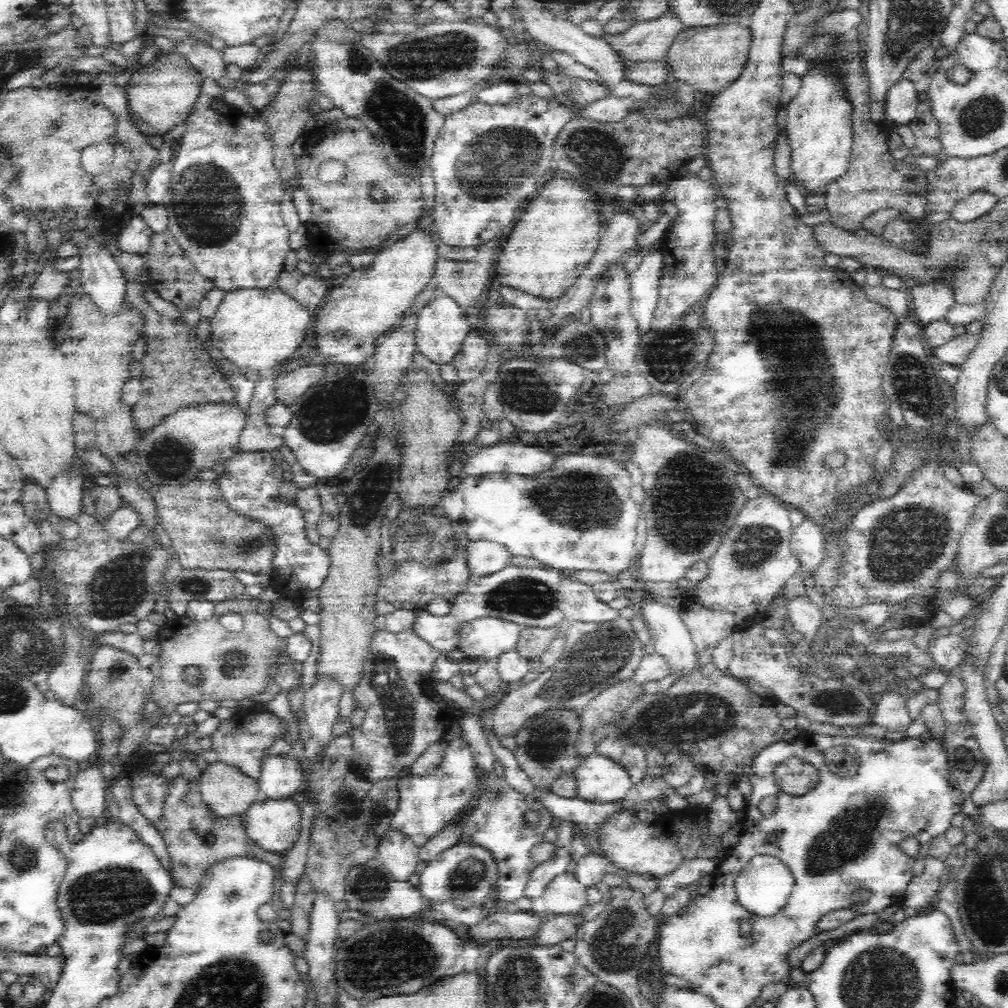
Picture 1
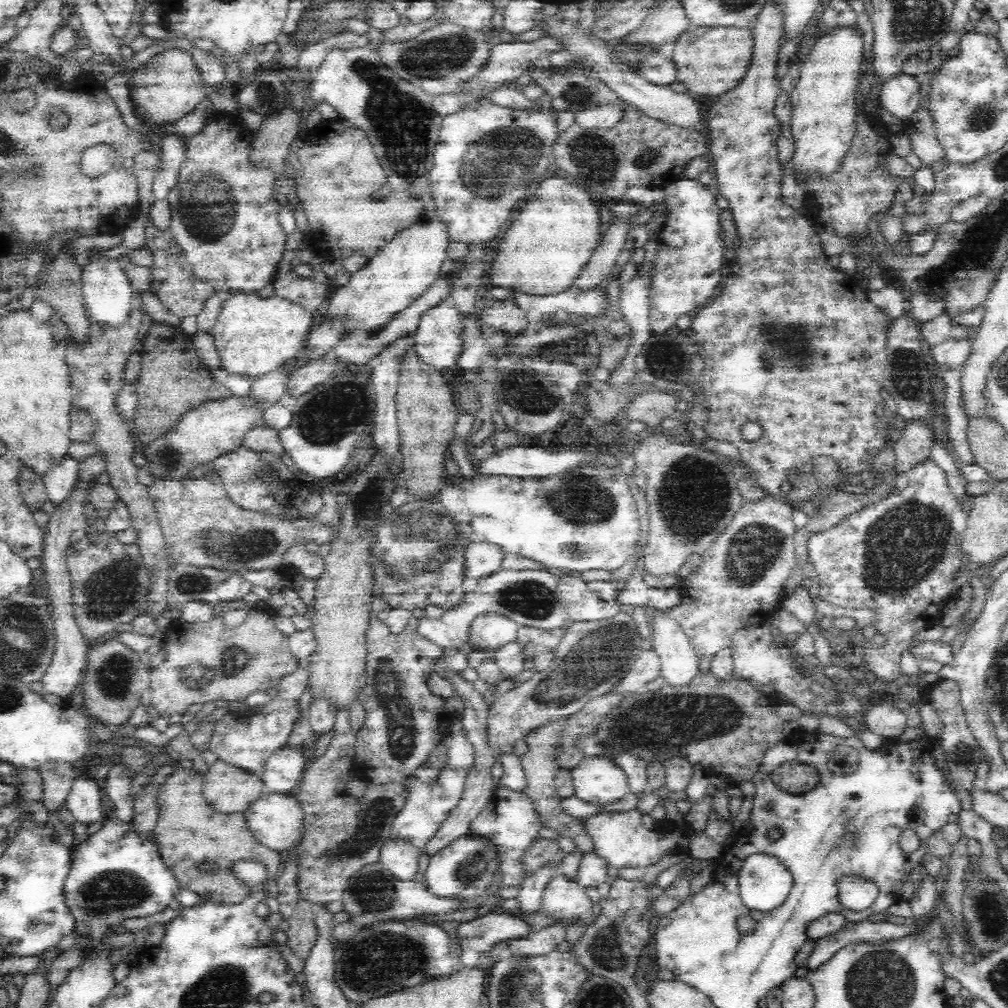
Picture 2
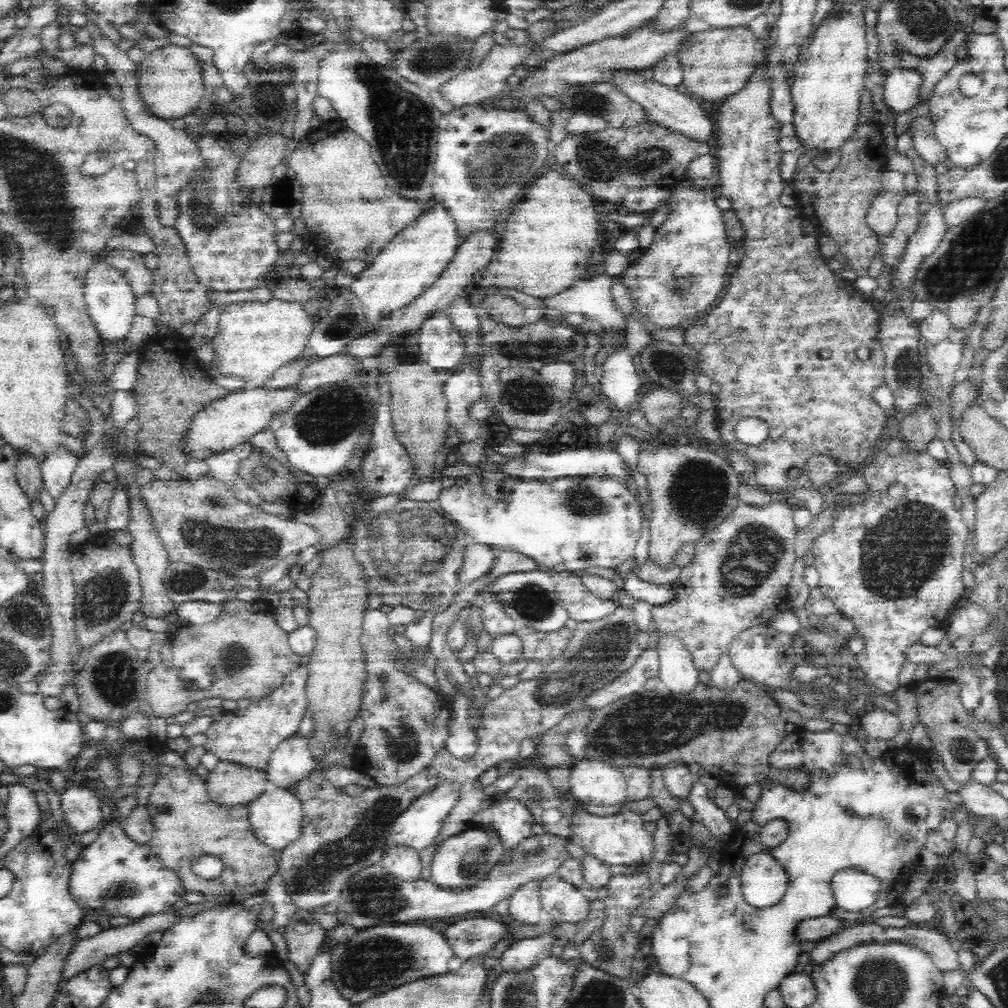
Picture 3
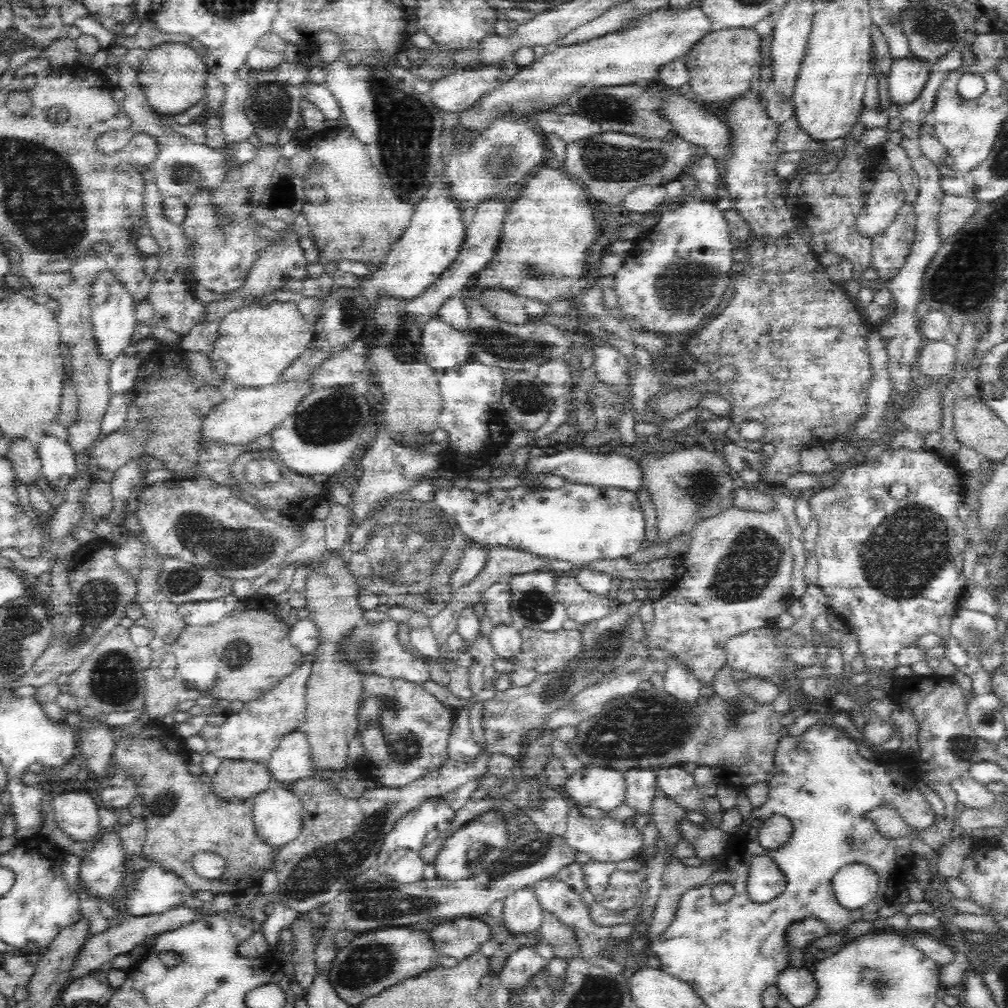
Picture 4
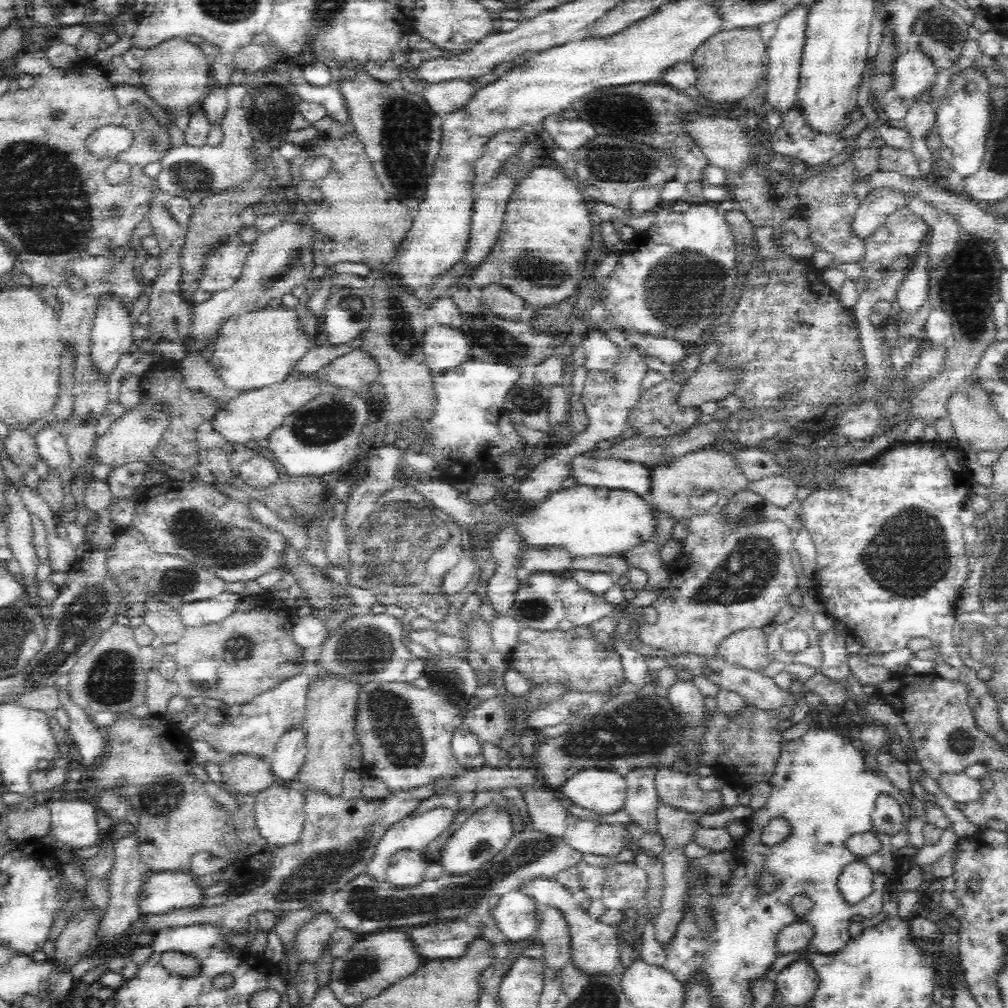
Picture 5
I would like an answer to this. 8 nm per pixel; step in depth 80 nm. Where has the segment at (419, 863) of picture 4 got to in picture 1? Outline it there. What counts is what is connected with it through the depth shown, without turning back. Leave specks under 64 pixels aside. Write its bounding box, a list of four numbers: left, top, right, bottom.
[376,828,419,881]

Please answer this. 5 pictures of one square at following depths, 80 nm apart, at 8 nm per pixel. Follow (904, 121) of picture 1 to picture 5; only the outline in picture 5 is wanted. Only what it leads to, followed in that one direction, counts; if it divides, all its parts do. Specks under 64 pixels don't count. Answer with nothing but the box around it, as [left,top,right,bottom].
[894,44,939,100]

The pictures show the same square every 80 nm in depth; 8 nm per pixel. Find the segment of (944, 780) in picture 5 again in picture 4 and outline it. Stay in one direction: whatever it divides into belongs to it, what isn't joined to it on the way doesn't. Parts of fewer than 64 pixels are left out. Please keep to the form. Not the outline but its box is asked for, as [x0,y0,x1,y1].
[950,774,993,808]

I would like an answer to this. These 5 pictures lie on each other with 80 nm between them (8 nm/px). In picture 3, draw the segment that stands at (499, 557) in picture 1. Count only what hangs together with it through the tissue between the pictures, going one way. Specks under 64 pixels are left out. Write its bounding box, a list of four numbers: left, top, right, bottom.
[457,543,495,585]

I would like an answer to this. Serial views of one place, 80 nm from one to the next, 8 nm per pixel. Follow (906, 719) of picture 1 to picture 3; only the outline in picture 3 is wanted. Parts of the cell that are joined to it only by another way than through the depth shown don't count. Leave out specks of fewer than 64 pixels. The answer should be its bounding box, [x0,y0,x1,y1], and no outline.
[862,700,900,740]

